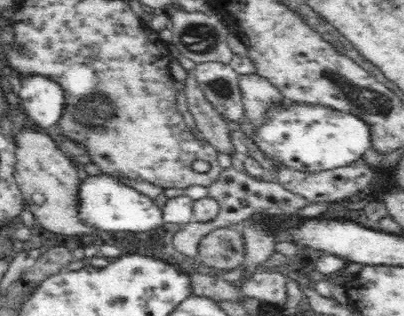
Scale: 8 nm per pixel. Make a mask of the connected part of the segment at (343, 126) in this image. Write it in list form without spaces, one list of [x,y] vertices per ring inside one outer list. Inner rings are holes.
[[[285,101],[267,109],[265,123],[253,129],[253,143],[275,163],[319,173],[347,167],[363,159],[365,151],[371,147],[371,129],[363,119],[343,111],[331,111],[331,107]]]

